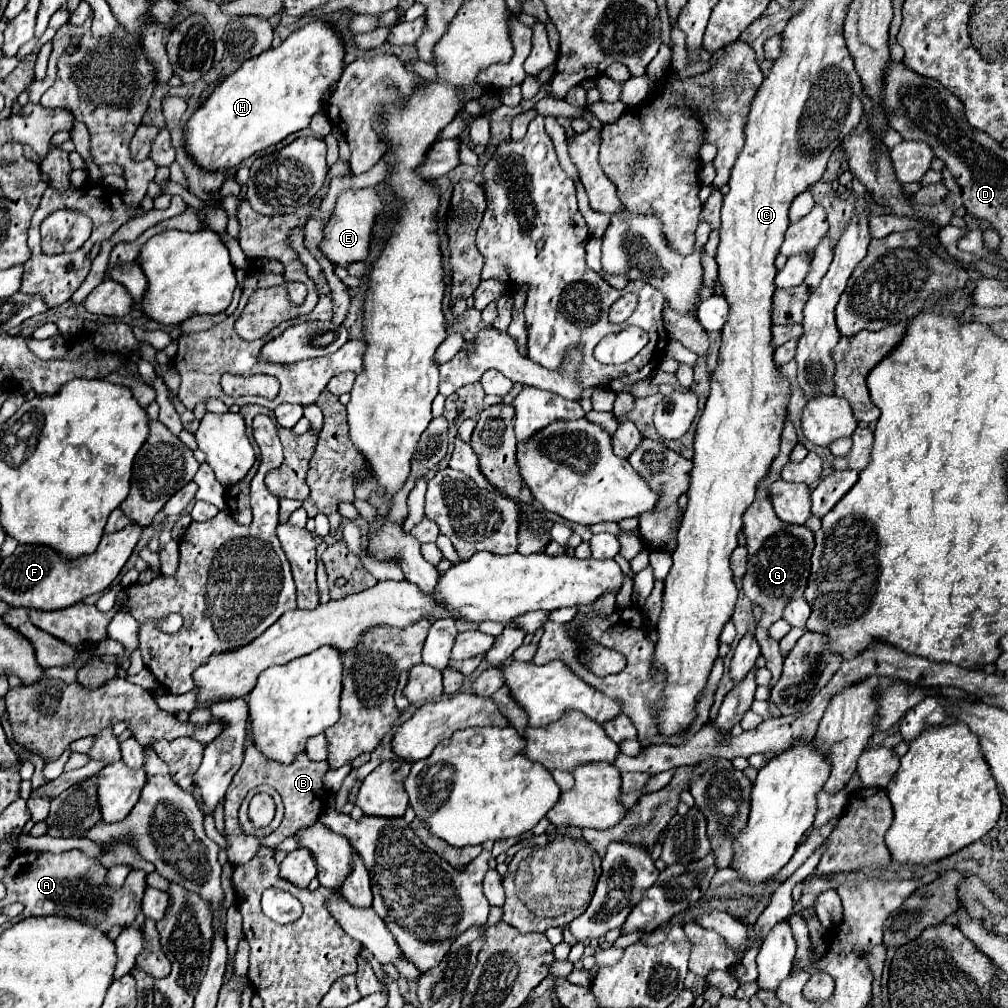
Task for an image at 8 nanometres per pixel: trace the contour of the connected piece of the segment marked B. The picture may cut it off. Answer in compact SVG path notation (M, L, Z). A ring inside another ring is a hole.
M248 745L248 747L246 747L246 755L244 755L244 763L242 763L242 767L238 769L238 773L234 775L234 779L232 779L230 787L228 787L228 793L226 793L226 797L224 797L226 835L228 835L228 839L230 839L228 861L230 861L232 865L240 865L240 863L246 863L248 859L252 859L252 855L258 851L258 841L252 841L252 837L244 835L242 829L240 829L240 825L238 825L238 807L240 807L240 803L244 801L246 793L248 793L252 787L262 785L262 783L268 783L268 785L272 785L272 787L282 795L282 799L284 799L284 809L286 809L286 811L284 811L284 819L282 819L280 827L278 827L274 833L270 833L268 837L264 837L264 841L262 841L266 847L276 847L276 845L280 845L286 837L294 835L296 831L300 831L300 829L304 829L304 827L308 827L308 825L312 825L312 823L316 823L316 821L320 819L320 813L322 813L322 811L320 811L320 807L316 809L316 801L318 801L320 797L324 797L324 801L328 799L328 793L326 793L326 789L324 789L324 775L328 773L328 769L330 769L330 767L328 767L328 761L310 761L306 753L296 755L296 759L294 759L292 763L288 763L288 765L284 765L284 763L274 763L272 759L266 759L266 757L258 751L258 747Z

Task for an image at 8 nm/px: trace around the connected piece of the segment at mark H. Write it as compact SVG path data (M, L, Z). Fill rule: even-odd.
M316 19L296 29L278 47L270 47L258 57L246 61L230 77L226 77L196 109L196 113L190 115L190 119L186 121L186 149L190 157L194 157L194 161L204 169L226 171L238 167L242 159L248 159L254 153L280 143L290 133L306 129L310 125L310 119L320 111L322 97L338 83L340 75L344 73L344 59L346 49L334 25Z

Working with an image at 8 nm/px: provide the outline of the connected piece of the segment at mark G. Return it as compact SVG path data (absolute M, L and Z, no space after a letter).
M786 415L786 419L784 419L784 429L782 429L782 443L780 443L780 453L776 455L776 459L772 461L772 465L770 465L770 469L768 469L768 475L764 477L764 481L758 485L758 493L756 493L756 501L746 509L746 513L744 513L744 535L746 535L746 547L748 547L748 571L746 571L746 575L744 575L744 593L746 593L746 597L752 601L752 603L756 603L760 609L762 609L762 619L758 621L758 625L756 625L755 637L760 645L761 655L766 659L766 668L772 673L772 681L770 681L770 687L777 683L781 677L784 658L782 657L779 649L778 641L772 639L768 634L768 628L772 623L776 623L778 619L782 619L782 611L784 611L784 607L792 601L792 599L796 599L796 597L802 597L804 595L804 587L808 587L808 571L810 571L810 557L812 557L812 551L814 551L814 533L812 531L808 531L806 527L794 527L794 525L788 525L788 523L784 523L784 521L780 521L778 517L776 517L776 513L774 513L774 509L772 509L772 503L770 503L770 497L768 497L768 487L774 483L774 481L780 481L782 477L780 477L780 473L782 473L782 469L784 469L784 465L790 461L790 451L794 449L794 445L798 443L798 439L796 439L796 429L794 429L794 425L792 425L792 421L788 419L788 415Z

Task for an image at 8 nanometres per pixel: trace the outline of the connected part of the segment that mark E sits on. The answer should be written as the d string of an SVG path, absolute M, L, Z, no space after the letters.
M364 187L358 191L344 191L338 197L336 209L332 213L332 219L328 221L326 229L324 229L324 241L320 245L322 253L342 265L348 267L354 261L364 261L370 255L370 243L372 243L372 231L376 225L376 217L384 207L384 199L378 195L376 187Z

